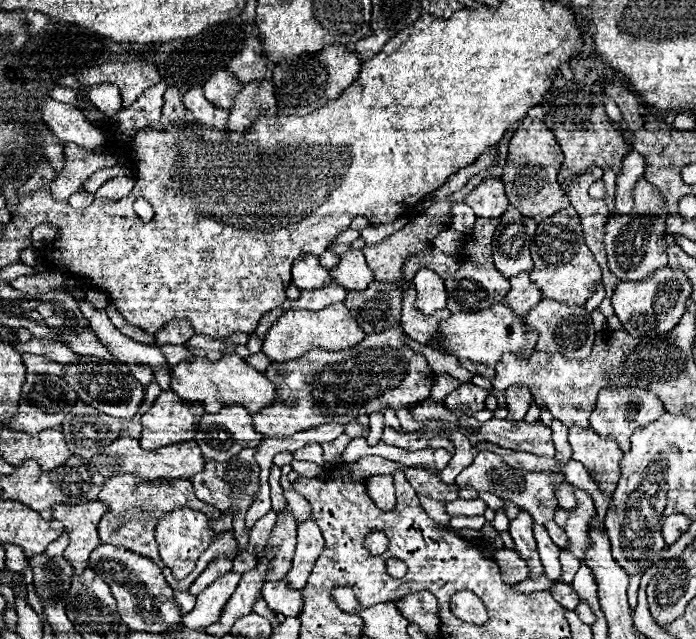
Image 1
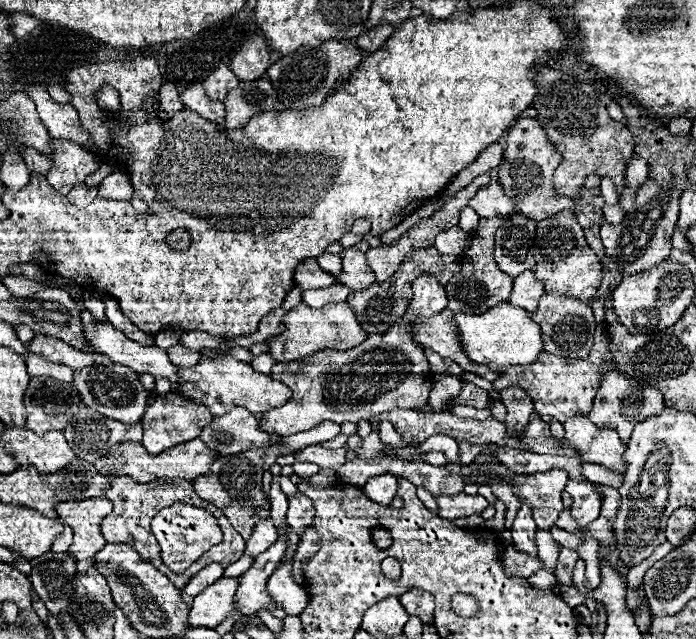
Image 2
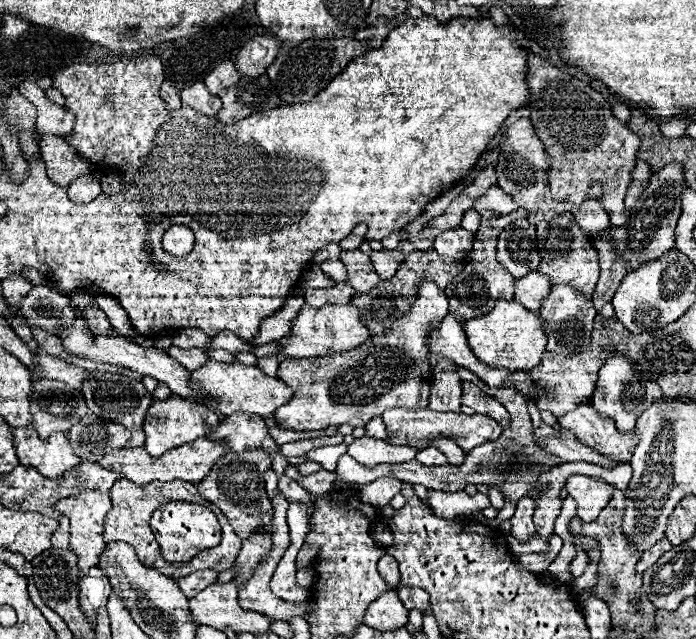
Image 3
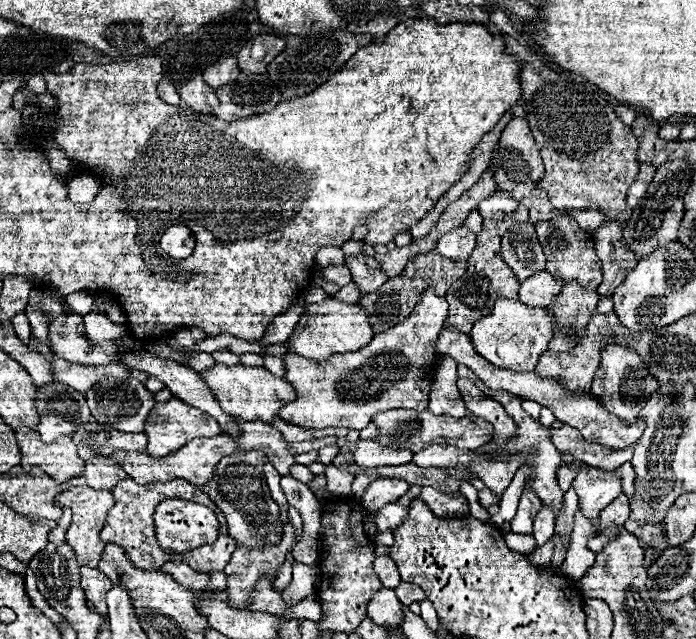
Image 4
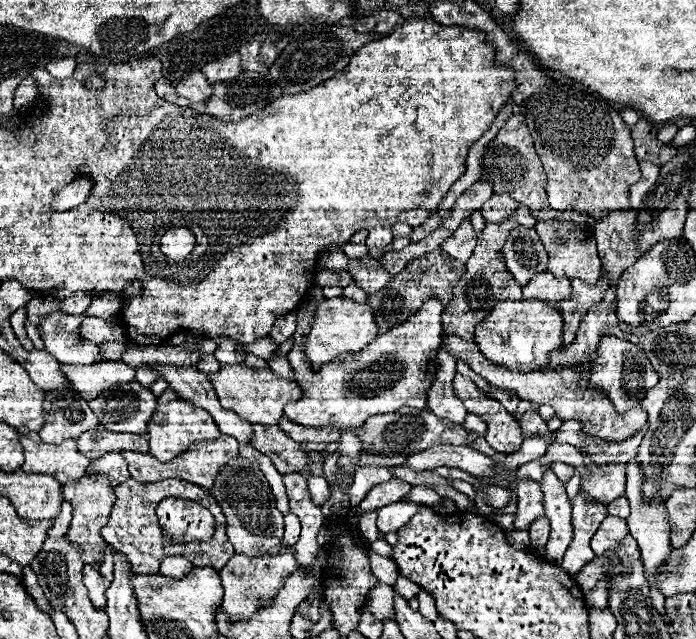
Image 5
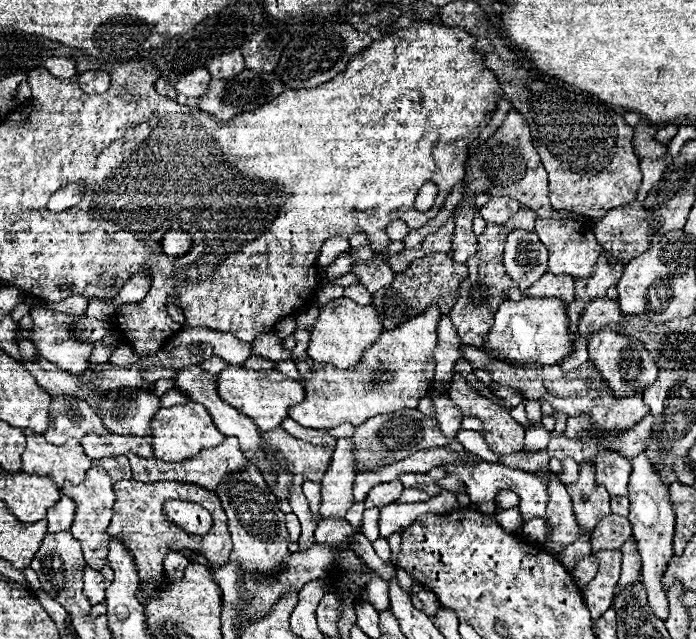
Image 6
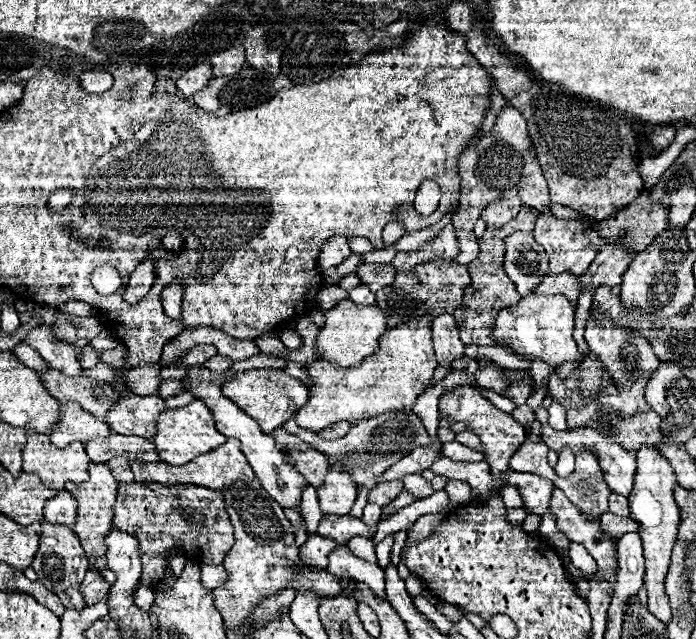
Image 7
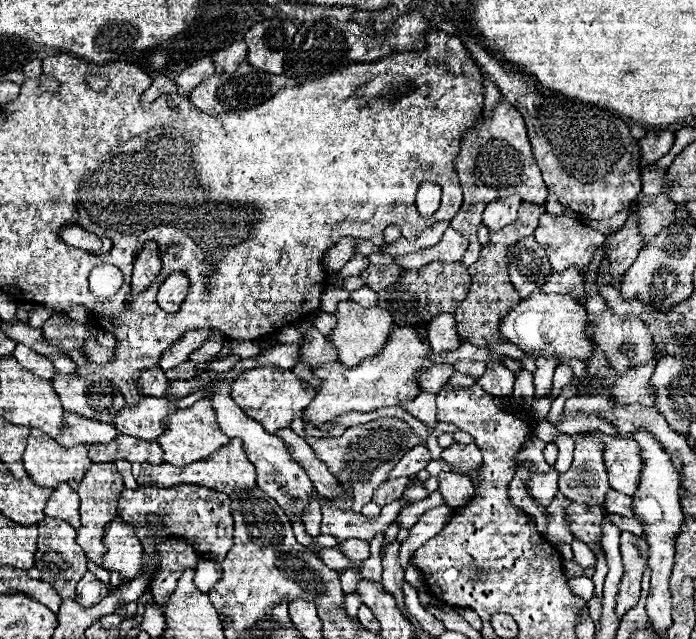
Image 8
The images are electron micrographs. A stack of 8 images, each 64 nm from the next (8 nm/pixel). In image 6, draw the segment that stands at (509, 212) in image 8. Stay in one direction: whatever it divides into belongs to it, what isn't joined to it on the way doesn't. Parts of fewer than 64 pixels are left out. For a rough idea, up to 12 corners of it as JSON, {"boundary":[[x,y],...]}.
{"boundary":[[492,196],[480,216],[506,224],[520,210],[518,200]]}

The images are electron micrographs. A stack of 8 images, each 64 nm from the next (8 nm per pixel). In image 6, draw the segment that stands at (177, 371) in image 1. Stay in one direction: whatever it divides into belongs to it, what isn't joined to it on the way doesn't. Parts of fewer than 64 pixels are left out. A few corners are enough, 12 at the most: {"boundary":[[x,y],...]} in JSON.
{"boundary":[[228,364],[218,396],[272,430],[304,400],[276,370]]}

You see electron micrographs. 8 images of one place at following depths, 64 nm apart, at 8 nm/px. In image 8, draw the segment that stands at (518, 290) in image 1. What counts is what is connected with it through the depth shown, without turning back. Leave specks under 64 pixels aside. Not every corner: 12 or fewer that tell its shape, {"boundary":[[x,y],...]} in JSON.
{"boundary":[[576,268],[550,274],[544,294],[582,298],[584,276]]}

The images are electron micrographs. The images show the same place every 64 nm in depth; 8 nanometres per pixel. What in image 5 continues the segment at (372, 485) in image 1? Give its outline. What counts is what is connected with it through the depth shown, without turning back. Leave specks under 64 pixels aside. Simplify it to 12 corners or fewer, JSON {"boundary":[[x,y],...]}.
{"boundary":[[392,478],[376,484],[358,506],[362,512],[400,502],[408,482]]}

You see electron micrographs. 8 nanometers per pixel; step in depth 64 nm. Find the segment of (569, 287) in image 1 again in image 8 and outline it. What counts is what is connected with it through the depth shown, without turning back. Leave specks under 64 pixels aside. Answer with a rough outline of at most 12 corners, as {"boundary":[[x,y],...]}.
{"boundary":[[540,216],[534,238],[554,272],[586,270],[606,240],[568,216]]}

